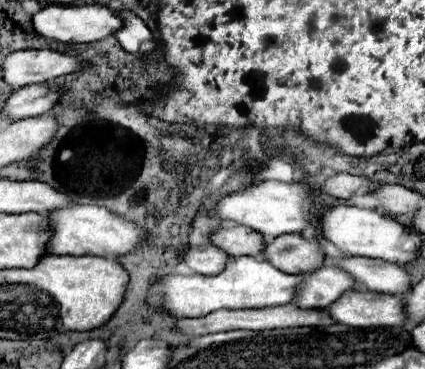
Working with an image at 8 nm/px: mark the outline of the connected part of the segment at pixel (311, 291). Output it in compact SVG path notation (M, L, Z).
M322 265L312 273L304 273L304 279L296 289L296 305L304 309L324 309L348 289L356 289L356 283L348 273L338 267Z

